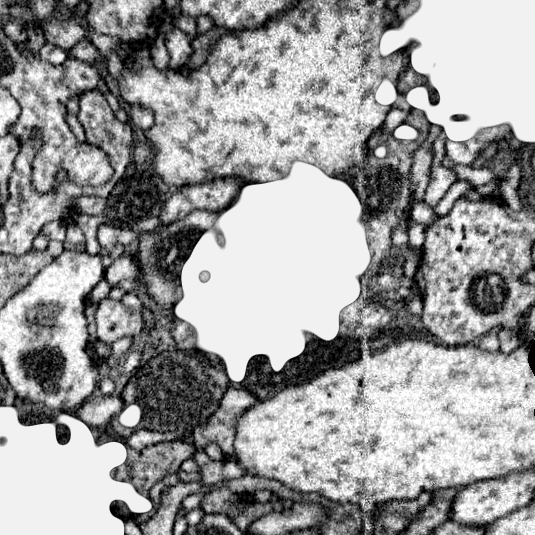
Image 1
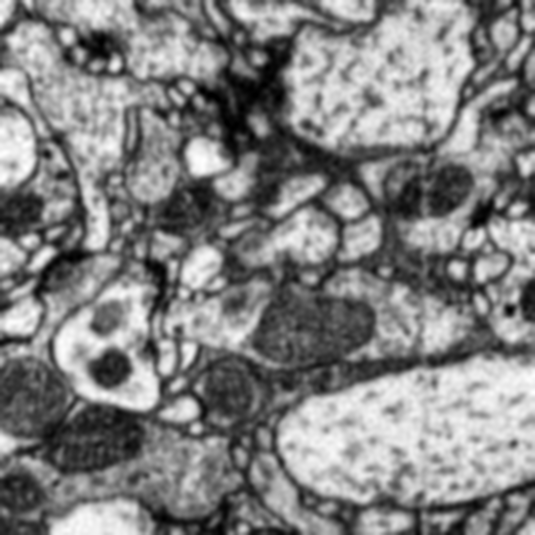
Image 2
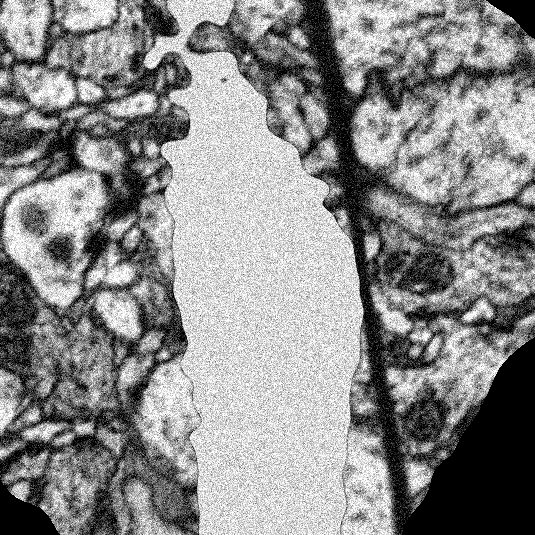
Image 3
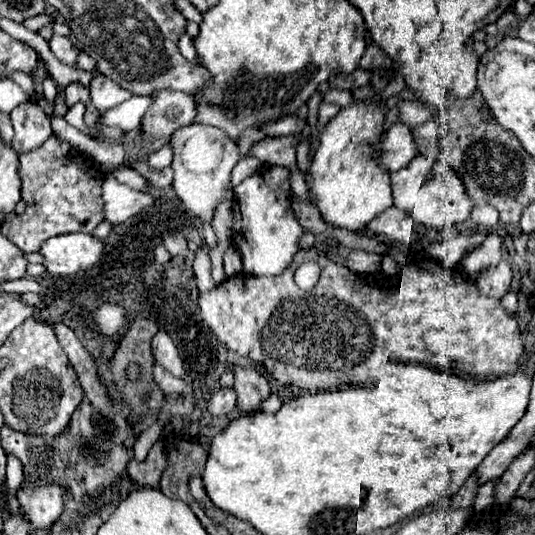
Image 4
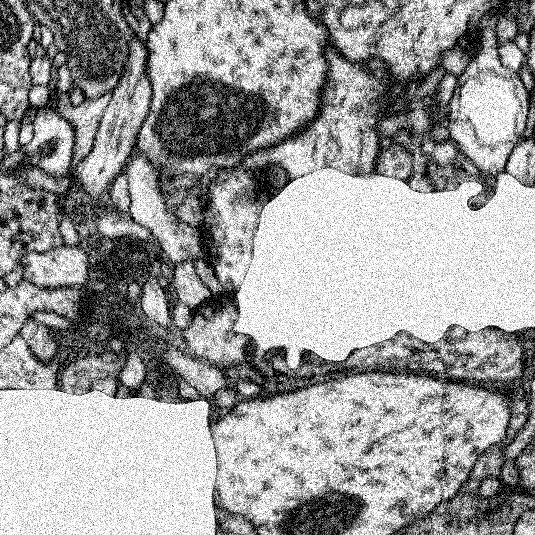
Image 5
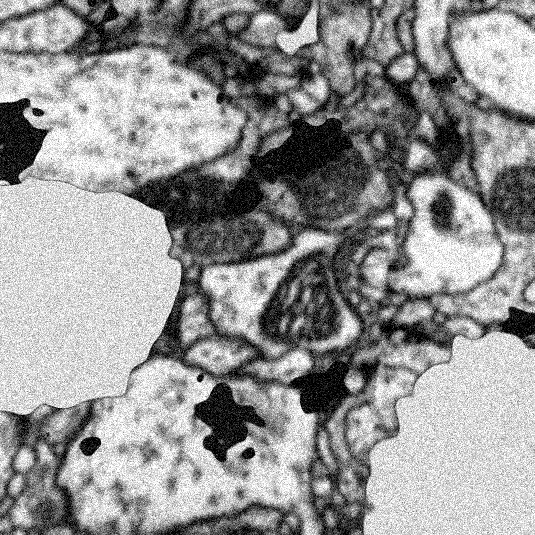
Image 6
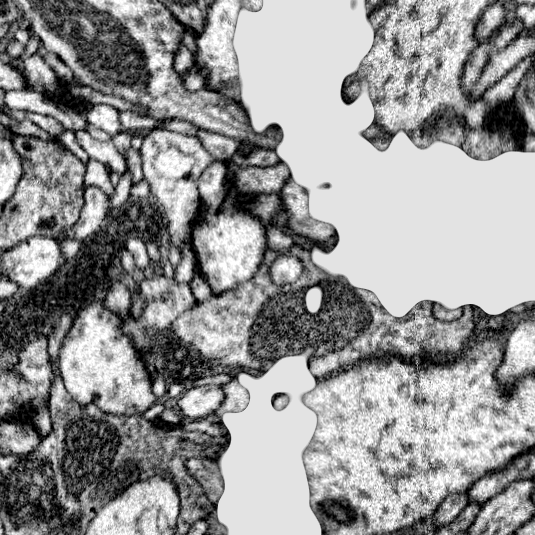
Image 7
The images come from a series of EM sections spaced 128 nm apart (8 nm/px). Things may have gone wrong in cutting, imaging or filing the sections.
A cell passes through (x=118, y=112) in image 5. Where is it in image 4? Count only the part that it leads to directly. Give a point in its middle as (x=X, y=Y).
(x=173, y=111)

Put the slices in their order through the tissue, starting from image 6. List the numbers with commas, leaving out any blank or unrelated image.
6, 1, 2, 3, 7, 4, 5

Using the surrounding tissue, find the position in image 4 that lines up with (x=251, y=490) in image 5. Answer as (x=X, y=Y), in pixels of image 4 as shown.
(x=251, y=496)

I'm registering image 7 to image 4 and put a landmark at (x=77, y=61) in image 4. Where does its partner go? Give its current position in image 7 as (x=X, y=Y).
(x=51, y=75)

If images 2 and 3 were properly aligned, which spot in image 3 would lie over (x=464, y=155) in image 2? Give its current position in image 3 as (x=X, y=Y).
(x=453, y=254)

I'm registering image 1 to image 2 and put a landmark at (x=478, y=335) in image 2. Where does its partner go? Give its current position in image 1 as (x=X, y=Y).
(x=417, y=329)

